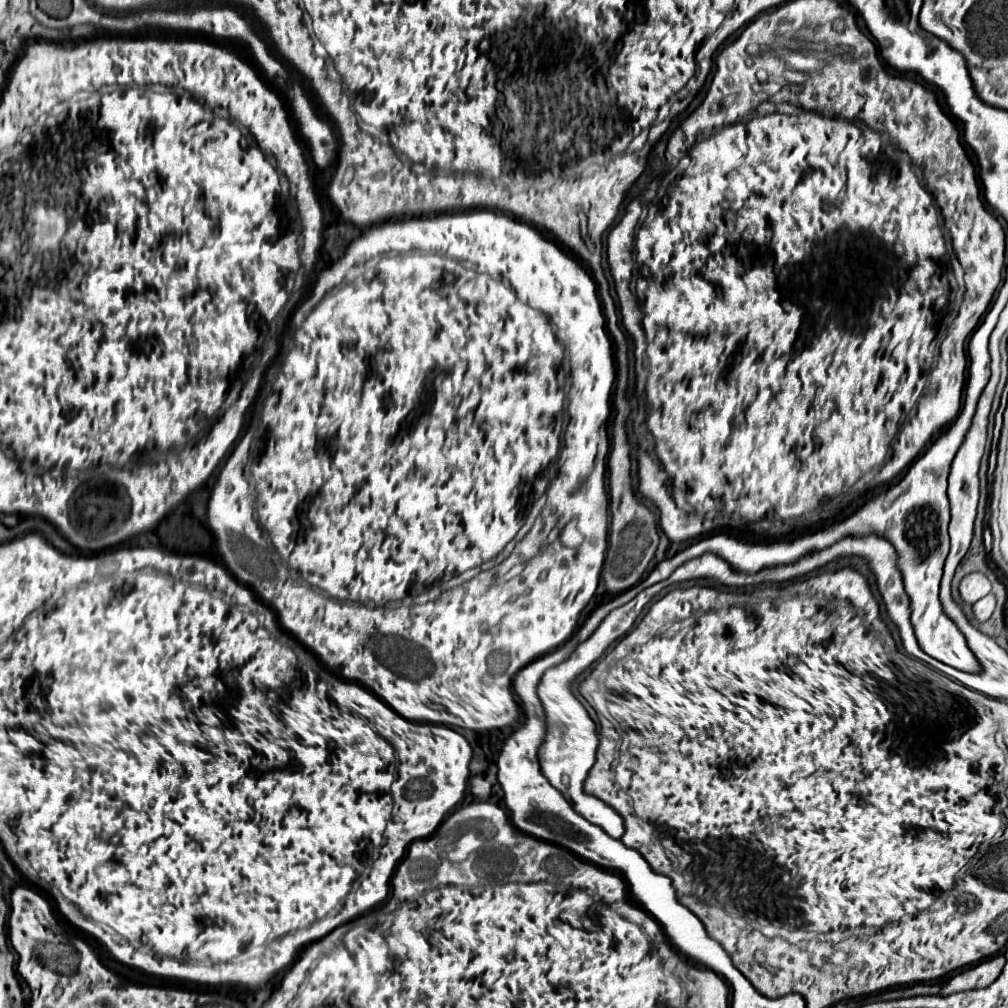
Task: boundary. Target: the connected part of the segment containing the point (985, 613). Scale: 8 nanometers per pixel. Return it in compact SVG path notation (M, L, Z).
M987 594L987 596L983 596L981 600L977 600L973 604L973 614L975 614L975 618L979 622L985 622L985 620L991 618L993 608L995 608L995 596L993 594Z

